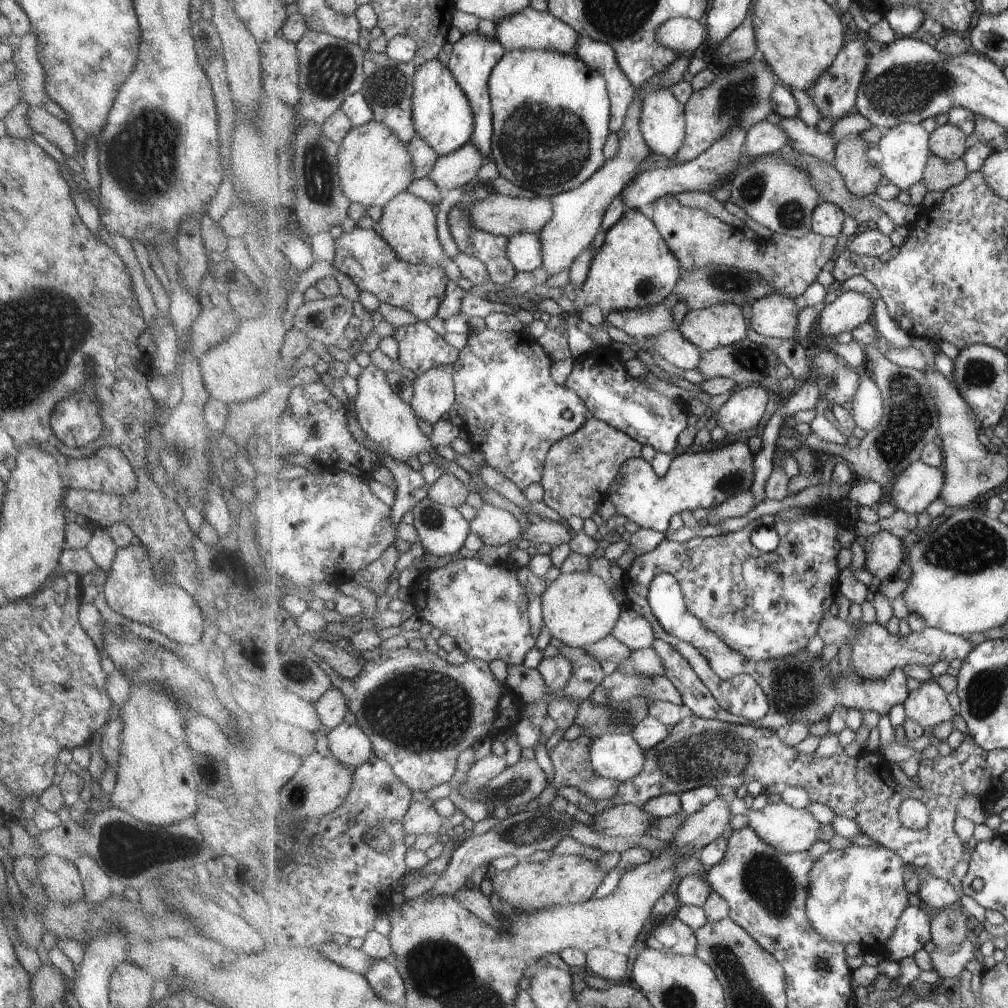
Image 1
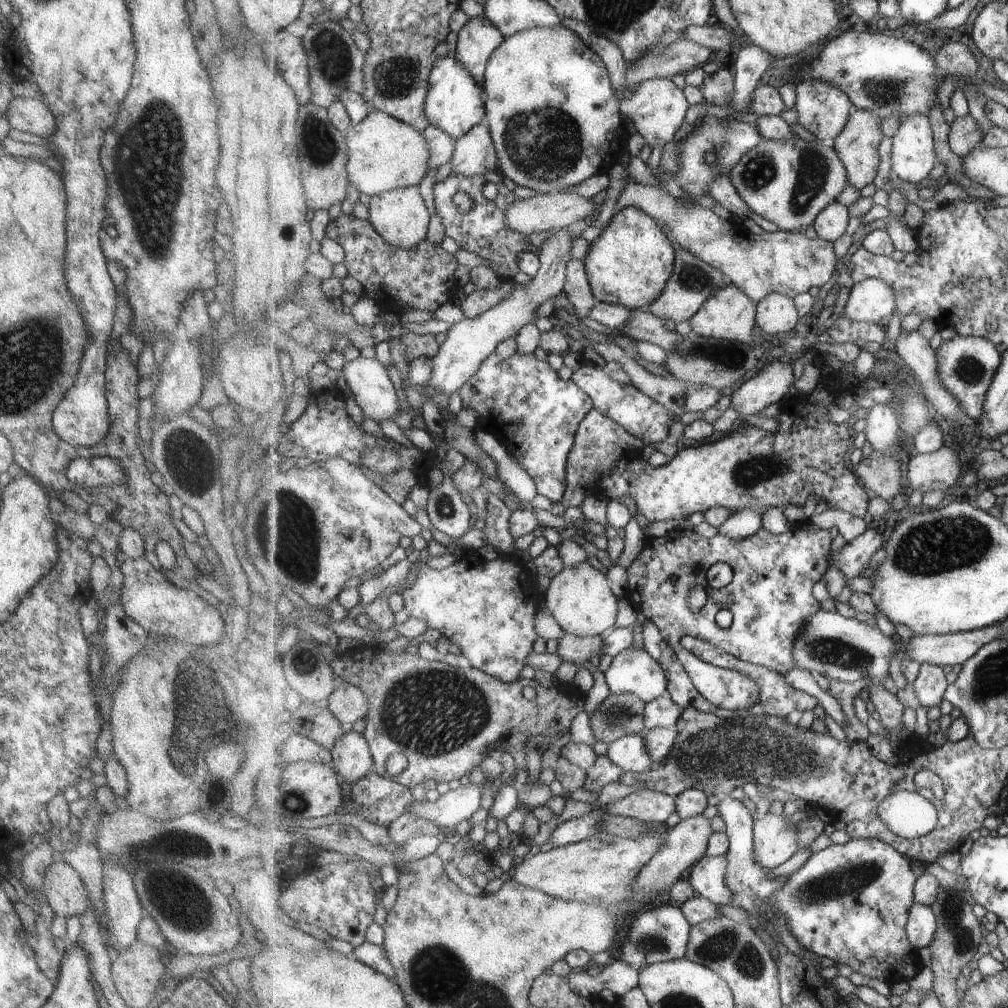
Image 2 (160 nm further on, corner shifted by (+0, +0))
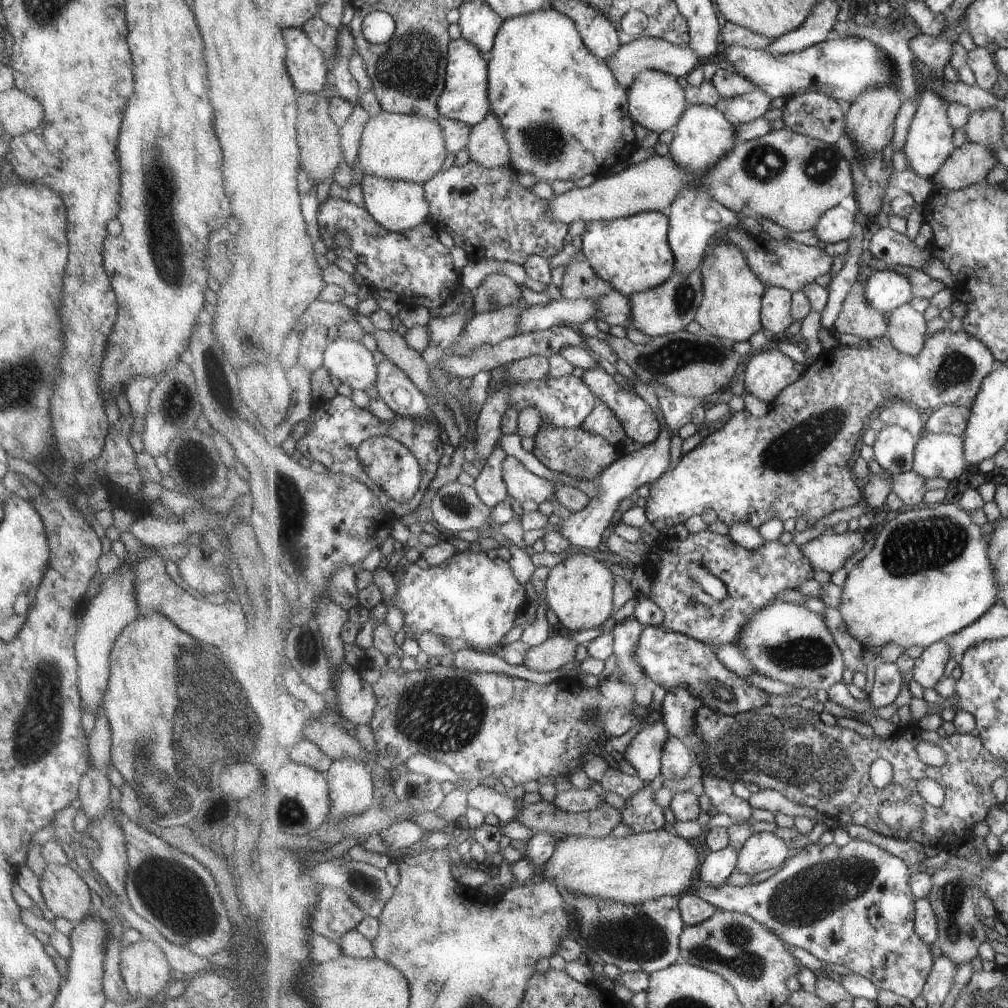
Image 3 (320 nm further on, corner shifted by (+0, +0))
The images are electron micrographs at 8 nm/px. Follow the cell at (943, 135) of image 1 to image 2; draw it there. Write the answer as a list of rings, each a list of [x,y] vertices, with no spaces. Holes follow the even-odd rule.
[[[974,116],[957,117],[951,126],[950,145],[961,158],[983,145],[986,132]]]

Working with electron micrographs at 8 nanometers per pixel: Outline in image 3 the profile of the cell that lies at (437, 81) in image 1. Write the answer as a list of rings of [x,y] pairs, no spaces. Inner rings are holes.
[[[461,36],[452,40],[448,46],[448,65],[443,94],[438,100],[438,107],[443,118],[461,121],[474,127],[483,122],[492,110],[490,100],[489,56],[470,40]]]

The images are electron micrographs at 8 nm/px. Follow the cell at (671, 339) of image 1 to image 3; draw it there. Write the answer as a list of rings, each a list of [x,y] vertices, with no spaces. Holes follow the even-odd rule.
[[[617,289],[609,294],[594,300],[599,308],[594,320],[602,320],[610,324],[616,324],[624,328],[630,328],[632,310],[630,297],[626,297]]]

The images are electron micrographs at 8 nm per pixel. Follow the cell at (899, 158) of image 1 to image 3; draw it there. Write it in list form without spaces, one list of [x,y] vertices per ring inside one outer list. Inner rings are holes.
[[[927,88],[922,94],[915,118],[913,119],[908,141],[903,149],[908,154],[911,166],[922,176],[931,180],[944,166],[946,160],[957,150],[955,147],[955,128],[951,126],[947,116],[949,105],[934,93],[934,90]]]

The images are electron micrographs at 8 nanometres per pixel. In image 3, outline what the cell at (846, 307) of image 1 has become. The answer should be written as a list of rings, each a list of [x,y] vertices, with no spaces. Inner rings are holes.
[[[889,269],[873,271],[865,288],[874,307],[887,316],[916,297],[913,281],[908,276]]]

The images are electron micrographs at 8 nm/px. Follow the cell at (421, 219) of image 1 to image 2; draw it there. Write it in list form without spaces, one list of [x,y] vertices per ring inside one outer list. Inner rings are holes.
[[[417,185],[407,188],[398,188],[392,191],[381,193],[370,200],[370,216],[367,220],[377,229],[381,236],[385,237],[395,246],[412,249],[424,242],[427,238],[427,228],[429,228],[429,208],[419,192]]]

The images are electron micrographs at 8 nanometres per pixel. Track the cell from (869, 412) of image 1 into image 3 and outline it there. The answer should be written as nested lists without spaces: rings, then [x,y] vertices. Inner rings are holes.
[[[897,425],[885,427],[873,443],[875,459],[892,476],[913,470],[918,439],[907,429]]]

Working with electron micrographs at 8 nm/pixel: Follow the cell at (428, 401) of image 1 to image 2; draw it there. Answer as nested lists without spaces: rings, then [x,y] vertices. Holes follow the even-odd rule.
[[[569,230],[552,231],[551,236],[539,252],[540,269],[530,283],[519,285],[516,289],[498,302],[496,307],[487,309],[474,319],[463,319],[455,323],[447,332],[448,337],[440,346],[438,356],[434,356],[434,373],[429,383],[433,383],[438,391],[451,396],[461,390],[466,382],[479,370],[479,367],[495,352],[495,348],[509,340],[517,338],[525,324],[539,320],[539,309],[549,300],[561,296],[567,280],[567,267],[573,256],[573,236]]]

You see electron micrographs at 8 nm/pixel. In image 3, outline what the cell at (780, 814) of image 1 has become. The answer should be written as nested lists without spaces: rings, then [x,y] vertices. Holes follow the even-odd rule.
[[[754,833],[743,844],[737,872],[755,876],[759,872],[779,868],[789,859],[789,844],[774,833]]]

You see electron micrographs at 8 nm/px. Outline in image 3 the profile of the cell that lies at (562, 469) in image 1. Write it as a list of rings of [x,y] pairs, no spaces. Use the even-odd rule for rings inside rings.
[[[601,400],[593,412],[585,417],[582,427],[593,434],[602,436],[613,444],[629,442],[622,420],[619,420],[619,417],[608,407],[608,404]]]

